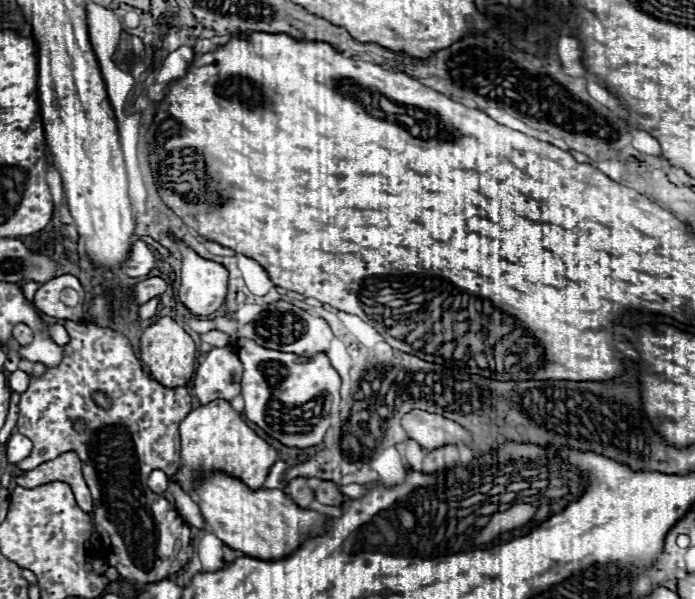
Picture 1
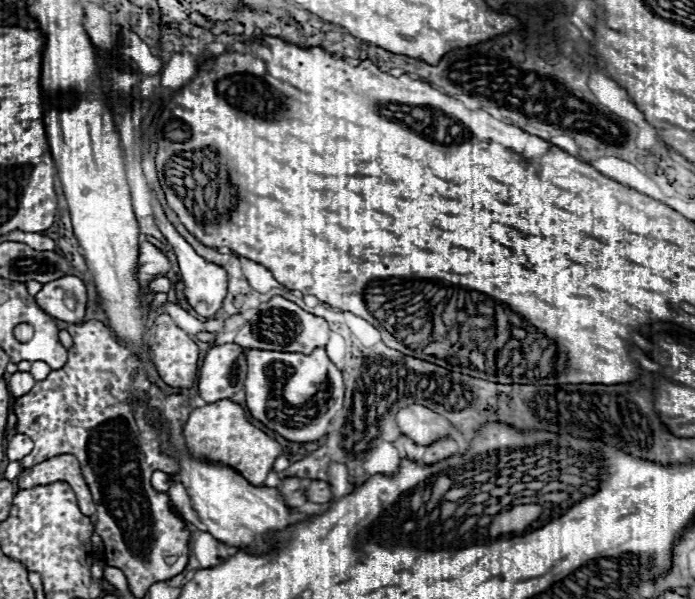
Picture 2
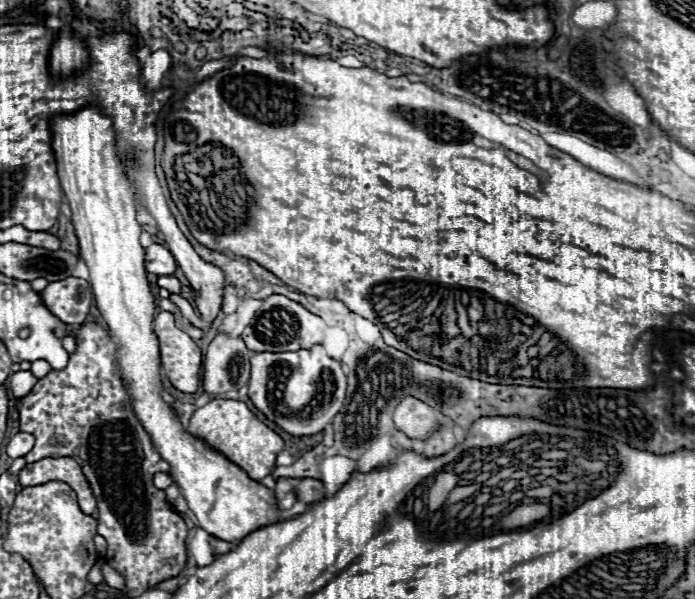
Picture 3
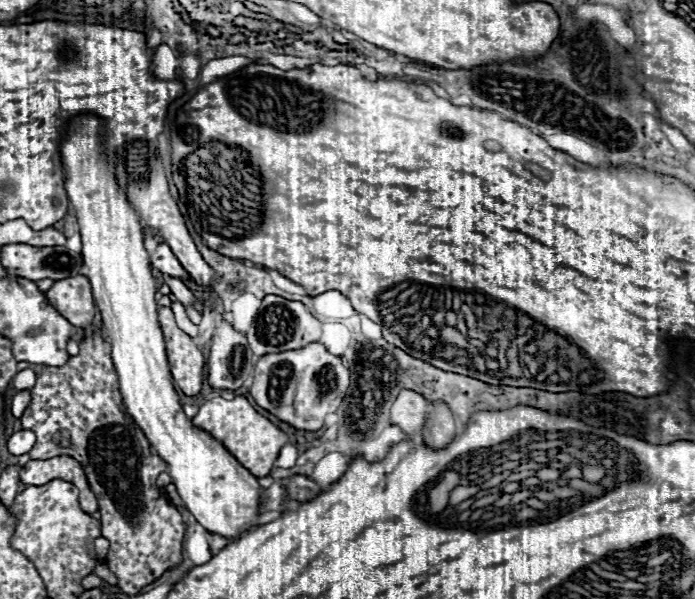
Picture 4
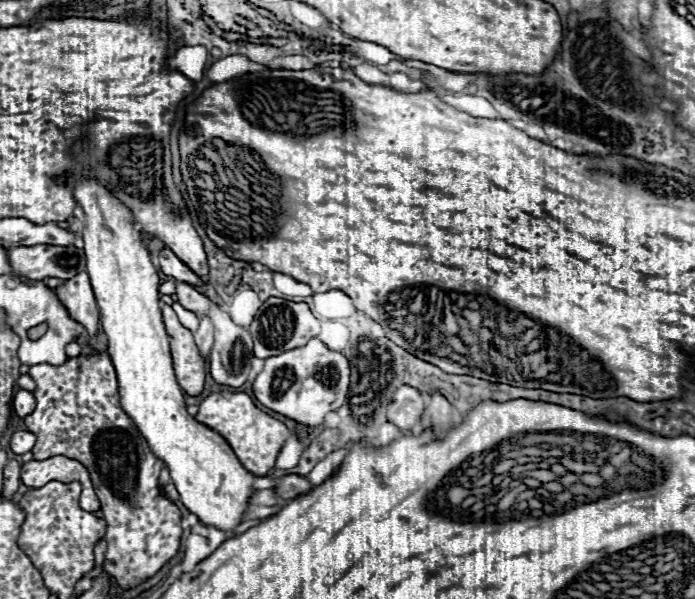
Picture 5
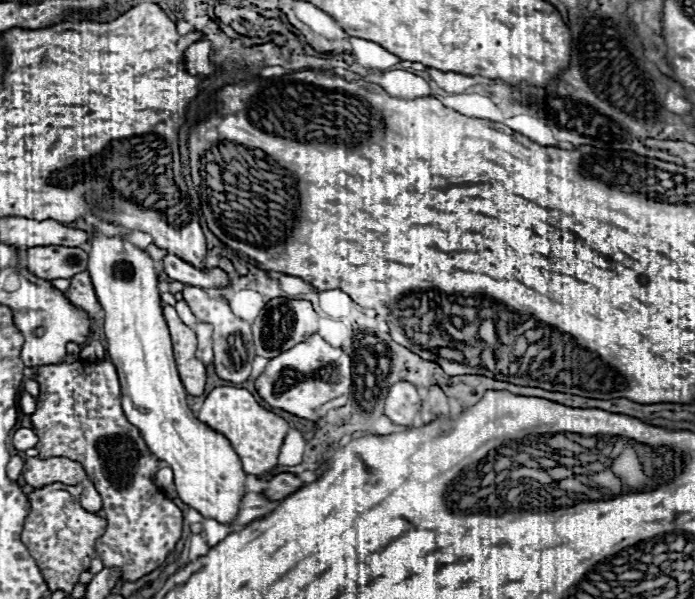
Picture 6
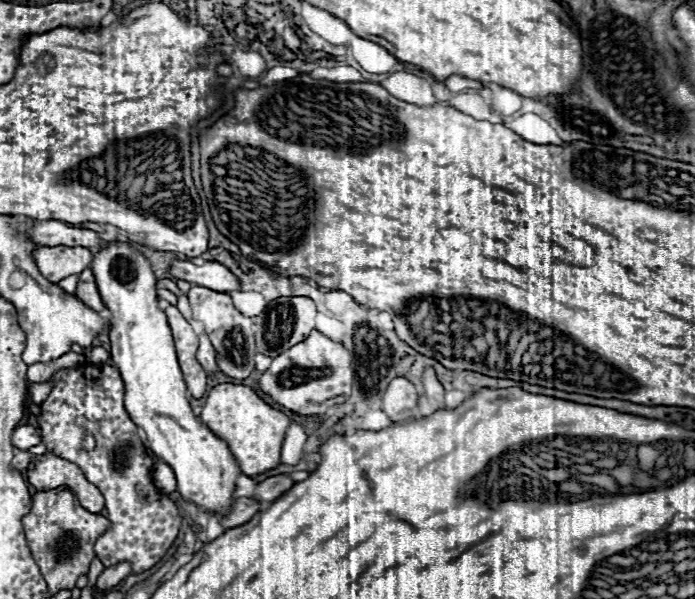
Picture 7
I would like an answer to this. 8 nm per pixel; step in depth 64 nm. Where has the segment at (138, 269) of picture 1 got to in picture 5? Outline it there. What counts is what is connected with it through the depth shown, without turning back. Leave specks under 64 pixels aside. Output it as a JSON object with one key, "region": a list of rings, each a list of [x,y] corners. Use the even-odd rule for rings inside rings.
{"region":[[[164,248],[164,250],[158,254],[156,262],[158,262],[160,270],[162,270],[166,276],[174,278],[174,280],[180,280],[180,282],[186,282],[186,284],[192,284],[192,286],[204,286],[204,284],[206,284],[204,278],[196,276],[196,274],[194,274],[180,258],[176,258],[174,252],[168,250],[168,248]]]}

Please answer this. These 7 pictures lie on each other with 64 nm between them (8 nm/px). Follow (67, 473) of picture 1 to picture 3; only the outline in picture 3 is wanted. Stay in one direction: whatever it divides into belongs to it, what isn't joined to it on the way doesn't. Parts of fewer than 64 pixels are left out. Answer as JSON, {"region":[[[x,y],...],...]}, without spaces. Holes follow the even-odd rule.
{"region":[[[68,456],[44,458],[38,462],[26,464],[18,472],[18,480],[22,486],[38,486],[38,484],[46,484],[52,480],[62,480],[78,492],[78,504],[84,514],[96,512],[96,498],[82,474],[80,464]]]}

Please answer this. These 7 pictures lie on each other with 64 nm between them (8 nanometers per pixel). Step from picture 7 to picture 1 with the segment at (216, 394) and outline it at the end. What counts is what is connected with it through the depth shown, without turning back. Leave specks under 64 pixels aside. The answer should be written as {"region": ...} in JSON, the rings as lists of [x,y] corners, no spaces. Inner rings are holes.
{"region":[[[214,400],[206,406],[192,410],[180,424],[180,446],[182,446],[180,472],[184,472],[186,476],[186,482],[180,484],[186,492],[194,490],[192,482],[200,472],[214,470],[240,478],[248,488],[258,490],[262,488],[270,472],[270,466],[278,458],[278,450],[264,438],[260,438],[226,400]]]}

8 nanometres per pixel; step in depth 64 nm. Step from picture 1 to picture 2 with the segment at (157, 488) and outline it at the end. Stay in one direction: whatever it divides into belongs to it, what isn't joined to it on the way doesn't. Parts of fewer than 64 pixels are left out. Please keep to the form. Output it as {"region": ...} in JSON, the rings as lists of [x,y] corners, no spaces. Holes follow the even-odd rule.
{"region":[[[156,470],[156,472],[152,474],[152,486],[154,486],[154,490],[158,490],[158,492],[166,492],[166,490],[170,488],[170,484],[172,484],[172,480],[170,480],[170,476],[168,476],[166,472]]]}

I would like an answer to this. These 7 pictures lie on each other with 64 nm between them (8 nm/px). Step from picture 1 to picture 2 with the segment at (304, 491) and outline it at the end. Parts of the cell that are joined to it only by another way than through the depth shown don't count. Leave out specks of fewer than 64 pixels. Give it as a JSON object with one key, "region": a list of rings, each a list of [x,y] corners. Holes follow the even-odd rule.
{"region":[[[284,478],[282,486],[278,490],[280,490],[286,506],[290,506],[290,508],[296,508],[306,502],[304,488],[300,486],[300,478]]]}

